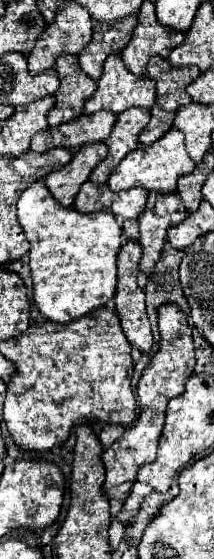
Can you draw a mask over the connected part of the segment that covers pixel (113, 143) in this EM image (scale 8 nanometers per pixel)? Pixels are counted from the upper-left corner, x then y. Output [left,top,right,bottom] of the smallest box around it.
[90,107,150,185]

